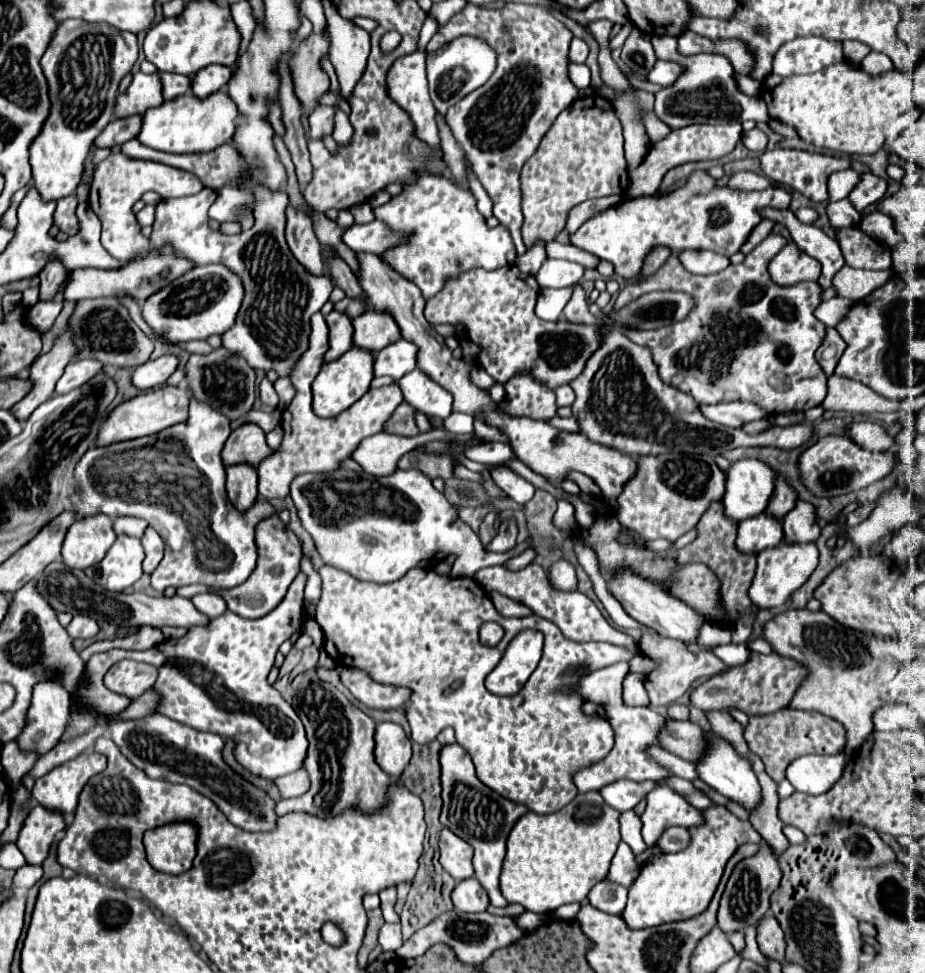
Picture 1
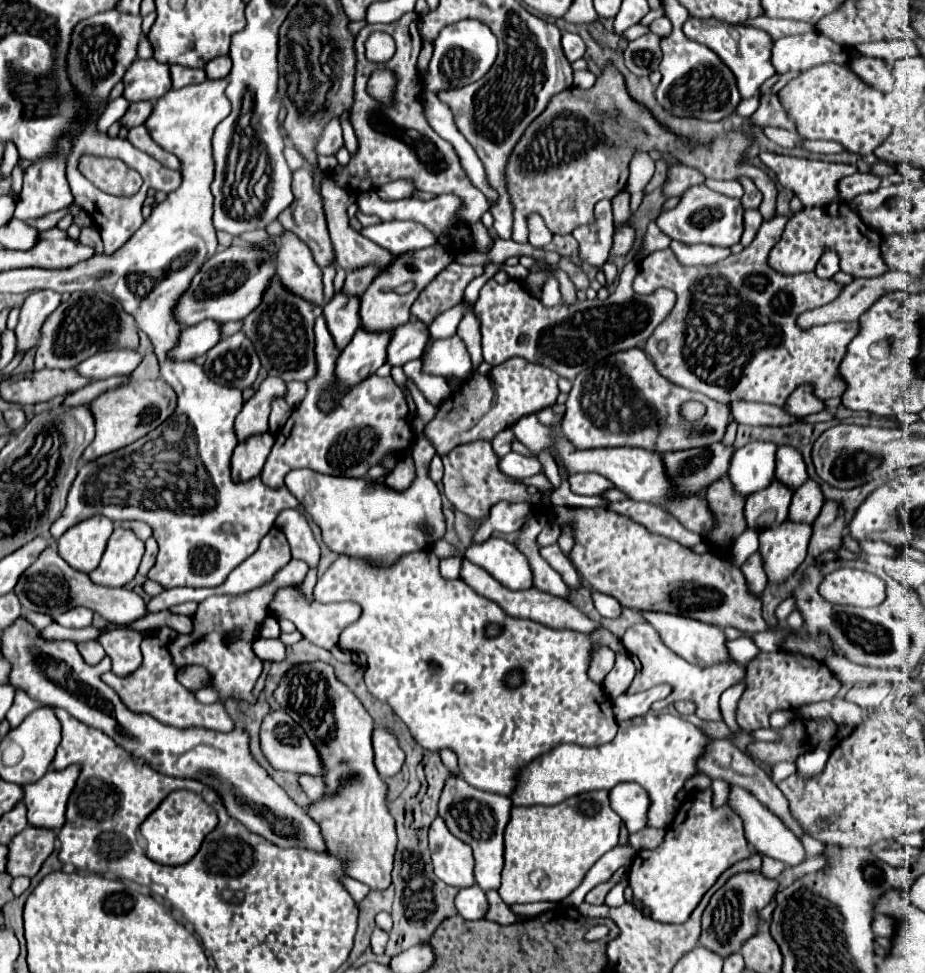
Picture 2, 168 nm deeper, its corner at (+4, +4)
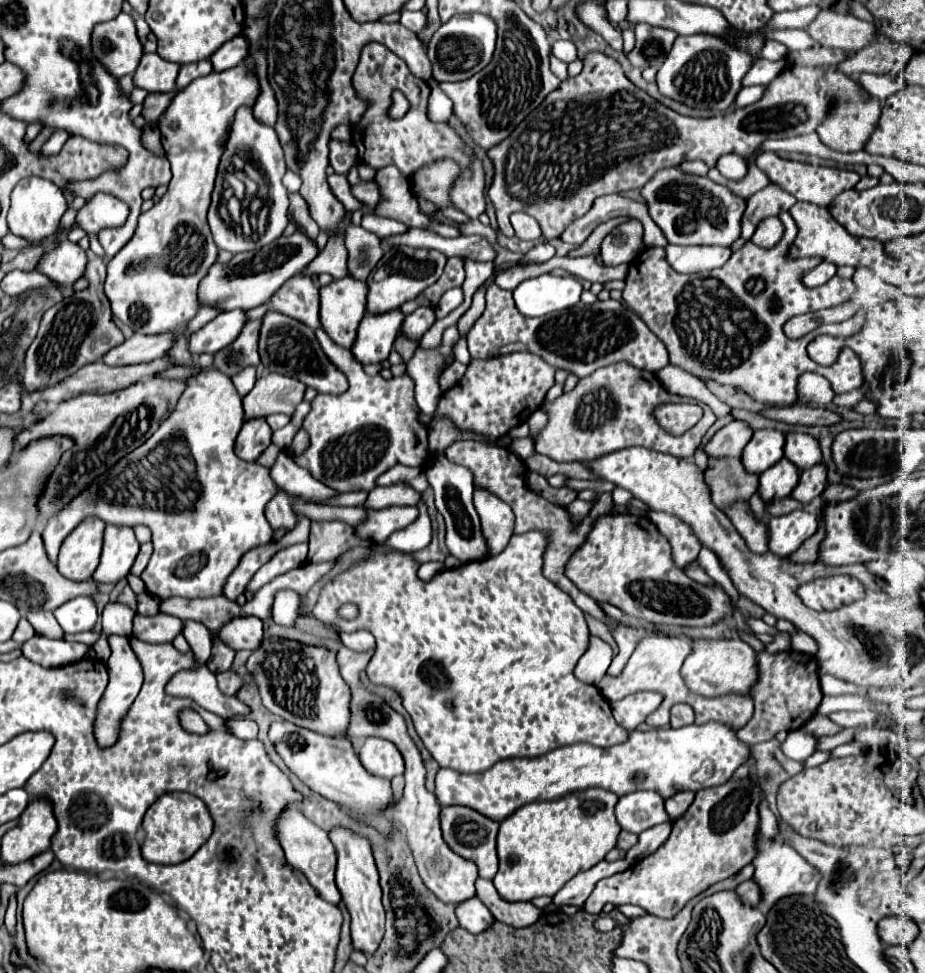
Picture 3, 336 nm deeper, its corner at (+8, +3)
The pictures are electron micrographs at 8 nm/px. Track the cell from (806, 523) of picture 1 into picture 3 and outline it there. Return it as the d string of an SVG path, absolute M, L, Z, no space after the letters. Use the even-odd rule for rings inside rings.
M821 461L801 471L801 479L793 491L793 497L801 503L811 503L825 491L825 487L827 487L827 465Z

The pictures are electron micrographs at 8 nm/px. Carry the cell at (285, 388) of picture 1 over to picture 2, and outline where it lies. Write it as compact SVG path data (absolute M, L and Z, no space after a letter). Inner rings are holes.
M287 382L287 394L285 394L285 402L287 402L291 408L299 406L299 402L305 398L305 392L307 392L305 382Z

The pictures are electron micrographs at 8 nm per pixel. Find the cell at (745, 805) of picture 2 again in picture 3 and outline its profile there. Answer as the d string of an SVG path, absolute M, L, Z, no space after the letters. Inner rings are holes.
M759 835L759 845L757 845L757 859L753 861L755 873L753 881L761 889L761 903L765 907L773 907L779 899L789 897L789 895L811 895L817 887L817 871L797 855L797 851L791 845L785 845L781 839L763 839Z

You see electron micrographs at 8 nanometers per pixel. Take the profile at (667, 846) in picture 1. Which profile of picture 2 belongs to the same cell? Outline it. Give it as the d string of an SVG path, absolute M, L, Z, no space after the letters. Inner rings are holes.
M643 828L629 836L629 842L635 850L657 848L663 840L665 840L665 830L661 830L661 828Z

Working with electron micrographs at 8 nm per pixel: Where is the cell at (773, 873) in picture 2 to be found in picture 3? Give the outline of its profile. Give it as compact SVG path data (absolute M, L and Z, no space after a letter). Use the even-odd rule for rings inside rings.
M751 879L745 881L745 883L741 883L741 885L735 889L735 893L737 893L737 897L741 899L743 905L749 905L749 907L757 907L757 905L759 905L757 885L753 885Z

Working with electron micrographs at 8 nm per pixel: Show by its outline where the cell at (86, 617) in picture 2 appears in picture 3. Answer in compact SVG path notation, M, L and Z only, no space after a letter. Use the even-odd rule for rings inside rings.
M87 595L71 599L69 603L63 603L61 607L57 607L57 611L53 615L65 633L91 631L97 623L95 601Z

